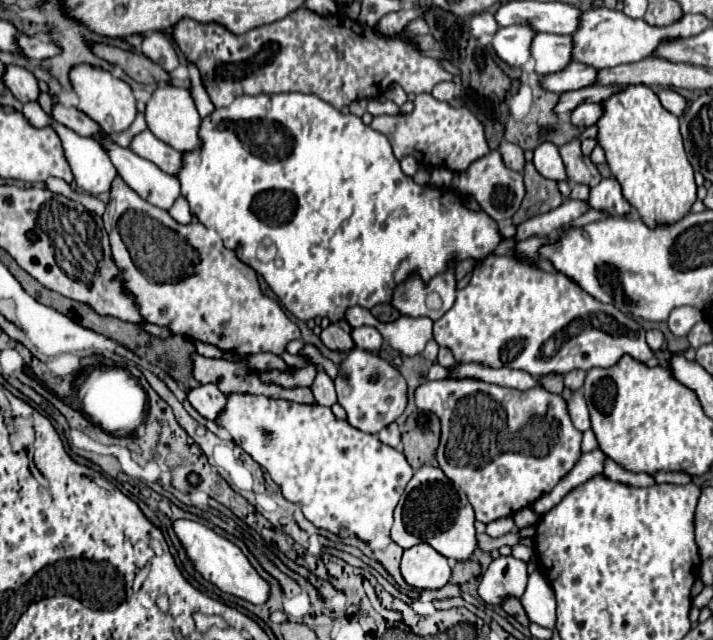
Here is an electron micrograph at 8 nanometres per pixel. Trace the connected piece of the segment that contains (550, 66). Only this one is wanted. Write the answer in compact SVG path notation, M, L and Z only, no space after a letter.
M537 32L531 44L531 56L535 58L537 74L553 74L563 70L571 62L571 36L557 36Z

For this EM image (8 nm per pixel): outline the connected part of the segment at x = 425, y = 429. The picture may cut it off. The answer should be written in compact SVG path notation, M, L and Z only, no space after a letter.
M413 412L403 430L403 454L413 468L427 462L439 446L439 418L433 412Z

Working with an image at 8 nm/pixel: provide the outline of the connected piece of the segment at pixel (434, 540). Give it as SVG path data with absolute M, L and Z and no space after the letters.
M421 466L409 480L397 508L391 538L401 548L411 548L419 542L431 544L439 554L453 560L467 560L477 548L475 540L475 514L465 496L437 466Z

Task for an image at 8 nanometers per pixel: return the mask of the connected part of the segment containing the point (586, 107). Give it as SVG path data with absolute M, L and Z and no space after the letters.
M579 104L579 106L571 112L569 122L571 122L573 126L579 126L579 128L583 128L583 126L593 126L593 124L597 124L601 112L603 112L601 104Z

